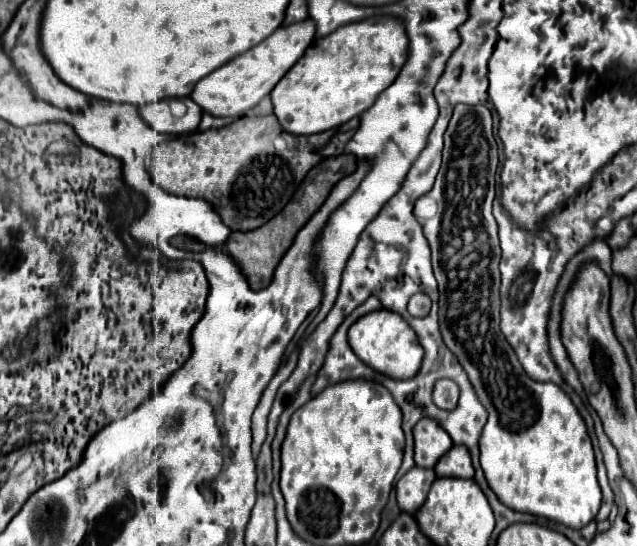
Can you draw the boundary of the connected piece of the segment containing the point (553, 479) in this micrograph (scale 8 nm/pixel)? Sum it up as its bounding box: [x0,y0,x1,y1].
[416,105,602,529]

